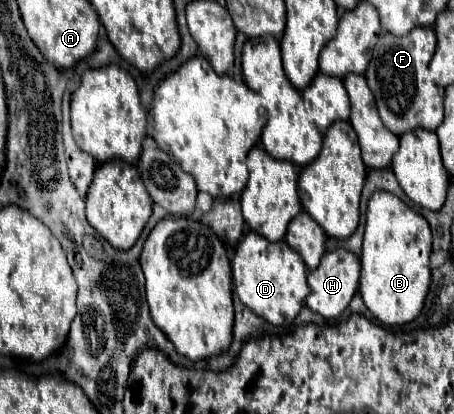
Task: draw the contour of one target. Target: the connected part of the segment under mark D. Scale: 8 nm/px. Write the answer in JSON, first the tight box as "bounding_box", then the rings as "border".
{"bounding_box":[231,232,307,326],"border":[[[247,232],[235,248],[231,272],[239,300],[257,316],[275,326],[289,326],[295,320],[307,296],[307,266],[287,242],[269,242],[257,232]]]}

